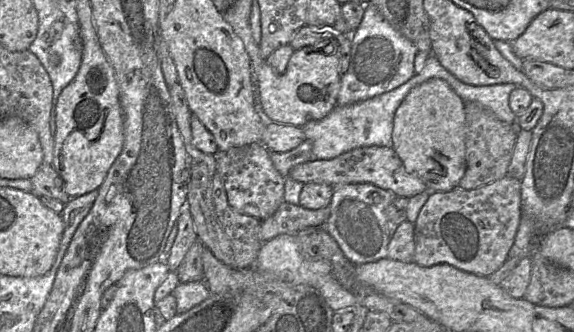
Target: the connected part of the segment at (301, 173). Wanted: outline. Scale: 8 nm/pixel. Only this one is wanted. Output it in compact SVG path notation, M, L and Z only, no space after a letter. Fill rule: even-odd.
M359 147L332 159L309 160L294 166L288 177L303 184L323 183L333 188L343 184L371 183L403 198L411 198L428 191L426 184L417 175L405 169L403 162L391 147Z

